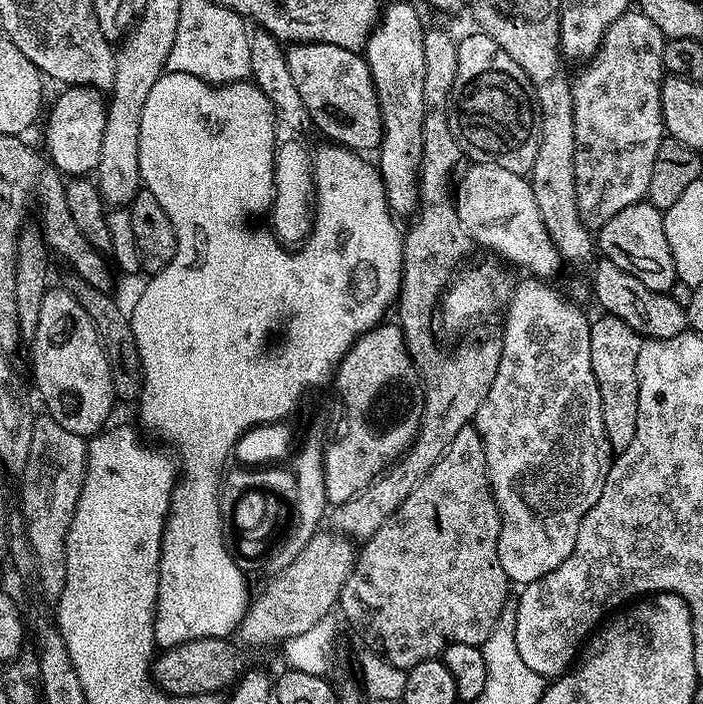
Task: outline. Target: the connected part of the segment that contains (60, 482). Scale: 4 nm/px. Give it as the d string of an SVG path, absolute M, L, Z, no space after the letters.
M44 414L34 426L34 442L30 442L30 458L26 458L26 470L19 477L20 500L24 503L22 515L28 533L30 550L36 559L35 579L40 580L40 588L49 602L59 600L66 586L66 534L74 518L76 503L82 492L84 467L88 461L88 444L80 434L70 434L63 426L58 426L51 416Z

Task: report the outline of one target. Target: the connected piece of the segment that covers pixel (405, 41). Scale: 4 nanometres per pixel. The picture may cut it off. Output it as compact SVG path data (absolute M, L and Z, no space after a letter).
M406 2L386 4L364 47L383 124L376 165L383 180L383 189L386 190L388 208L398 218L415 215L420 203L422 121L425 118L423 79L426 75L422 38L425 31L412 5Z

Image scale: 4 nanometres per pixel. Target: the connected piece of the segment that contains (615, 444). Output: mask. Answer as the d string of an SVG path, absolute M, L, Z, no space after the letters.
M600 314L590 324L590 366L602 398L602 422L606 426L608 447L619 454L630 446L634 430L638 430L638 382L636 367L642 338L626 322L607 314Z

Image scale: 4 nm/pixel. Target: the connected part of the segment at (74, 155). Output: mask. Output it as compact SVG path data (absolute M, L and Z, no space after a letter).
M79 86L69 87L52 104L52 109L47 109L44 124L44 148L47 159L57 172L68 178L84 178L95 173L100 155L102 154L102 134L106 130L106 118L108 112L101 96L95 89L82 88Z

